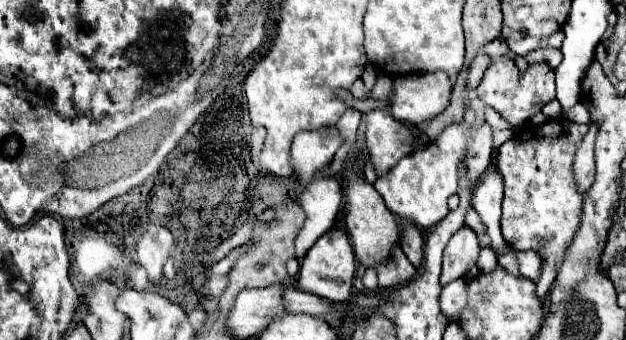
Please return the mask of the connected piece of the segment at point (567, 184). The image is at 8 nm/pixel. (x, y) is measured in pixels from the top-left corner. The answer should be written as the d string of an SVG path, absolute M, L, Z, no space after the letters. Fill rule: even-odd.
M547 120L541 126L529 126L525 130L521 130L519 134L515 134L511 140L503 142L499 146L497 152L497 168L499 174L503 176L503 214L501 214L501 232L507 244L511 244L511 248L515 251L537 250L543 258L543 276L537 284L537 292L539 296L545 296L559 272L559 264L563 262L563 256L579 228L579 220L581 220L581 210L583 210L583 194L579 194L579 190L575 188L575 180L573 180L573 158L575 152L583 140L587 132L585 124L575 124L569 120Z

